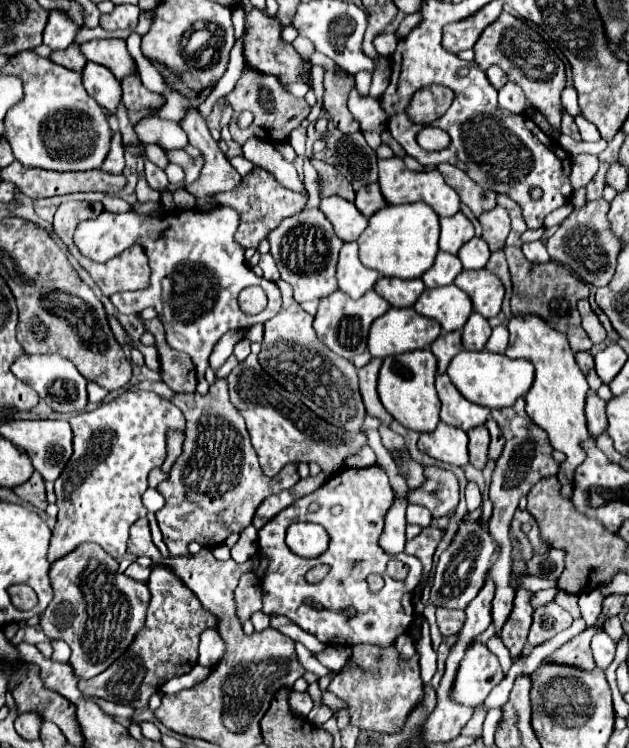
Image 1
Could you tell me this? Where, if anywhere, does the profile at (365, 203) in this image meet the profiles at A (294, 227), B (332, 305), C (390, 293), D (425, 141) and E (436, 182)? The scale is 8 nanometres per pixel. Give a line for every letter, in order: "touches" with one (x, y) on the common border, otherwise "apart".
A: apart
B: apart
C: apart
D: apart
E: touches (382, 193)

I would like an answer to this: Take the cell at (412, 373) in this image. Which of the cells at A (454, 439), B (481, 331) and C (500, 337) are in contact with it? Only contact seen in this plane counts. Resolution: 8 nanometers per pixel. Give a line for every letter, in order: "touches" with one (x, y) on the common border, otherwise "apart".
A: touches (430, 431)
B: apart
C: apart

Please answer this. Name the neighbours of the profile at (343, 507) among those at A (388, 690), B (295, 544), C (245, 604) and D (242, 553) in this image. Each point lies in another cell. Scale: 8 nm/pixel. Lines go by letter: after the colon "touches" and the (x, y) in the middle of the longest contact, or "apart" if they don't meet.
A: touches (373, 644)
B: touches (300, 555)
C: touches (262, 594)
D: touches (256, 540)

